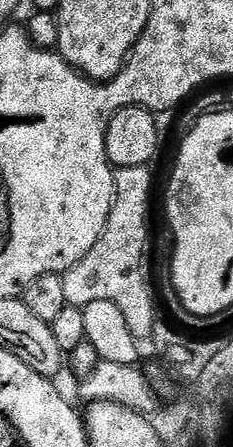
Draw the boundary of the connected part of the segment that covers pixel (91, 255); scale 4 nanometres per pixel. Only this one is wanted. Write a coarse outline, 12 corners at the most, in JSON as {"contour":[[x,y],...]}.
{"contour":[[147,165],[116,169],[104,234],[68,270],[69,302],[106,299],[157,328]]}

